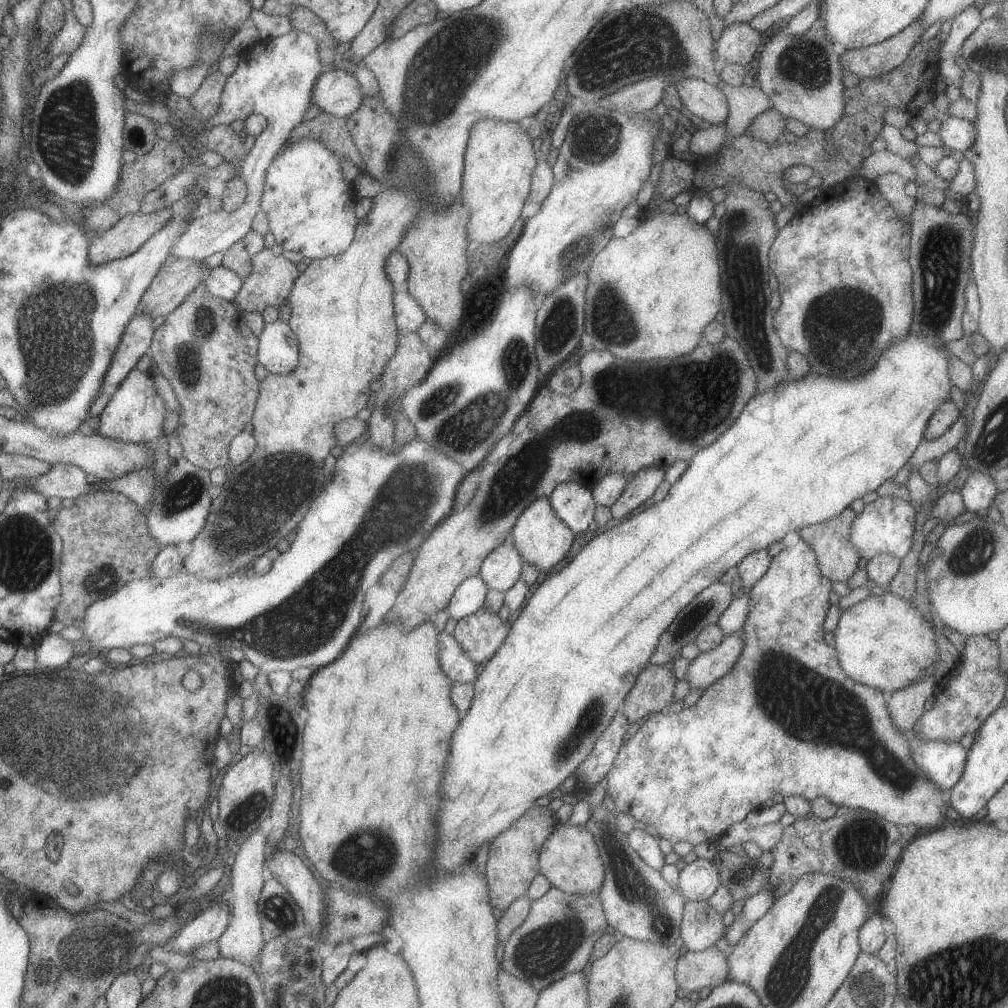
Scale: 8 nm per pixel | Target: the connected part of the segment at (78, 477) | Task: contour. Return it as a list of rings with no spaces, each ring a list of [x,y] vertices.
[[[74,464],[52,467],[46,474],[31,479],[29,485],[43,496],[59,497],[67,502],[78,496],[93,493],[93,484],[86,481],[86,472]]]

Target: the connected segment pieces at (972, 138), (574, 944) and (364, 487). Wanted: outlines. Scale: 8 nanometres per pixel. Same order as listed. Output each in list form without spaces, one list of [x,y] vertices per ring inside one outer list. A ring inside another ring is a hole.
[[[954,116],[941,124],[939,135],[944,145],[959,155],[976,142],[976,128],[973,124]]]
[[[550,887],[542,898],[532,901],[528,918],[505,942],[501,968],[516,978],[527,980],[537,991],[541,991],[571,972],[588,969],[588,965],[592,961],[591,952],[594,942],[596,942],[598,936],[606,933],[606,926],[608,925],[609,922],[599,893],[588,895],[568,894],[559,888]]]
[[[367,438],[351,442],[351,444],[343,446],[343,450],[344,452],[337,458],[336,470],[334,470],[332,478],[326,480],[323,492],[320,492],[320,496],[312,502],[310,510],[306,512],[304,520],[300,522],[298,532],[296,532],[296,538],[294,538],[294,542],[292,542],[290,549],[287,552],[281,553],[280,556],[273,561],[272,569],[267,574],[258,576],[251,573],[251,571],[244,571],[240,574],[228,576],[228,578],[224,578],[224,580],[202,580],[183,570],[169,578],[160,579],[151,577],[148,579],[137,579],[128,584],[124,584],[124,586],[117,592],[114,592],[112,596],[94,602],[94,604],[87,609],[86,614],[84,614],[84,623],[80,626],[80,630],[84,632],[83,638],[86,638],[91,644],[92,652],[104,654],[113,648],[130,650],[136,645],[152,645],[154,642],[170,636],[182,640],[192,640],[201,645],[204,650],[213,649],[226,652],[231,648],[240,649],[244,651],[245,659],[267,674],[273,671],[292,672],[300,667],[308,667],[315,671],[322,666],[326,666],[326,664],[330,664],[330,662],[333,662],[336,658],[339,658],[342,652],[344,652],[344,648],[348,646],[357,634],[360,624],[362,624],[363,602],[367,596],[368,590],[374,586],[376,582],[382,581],[381,577],[384,575],[384,572],[390,568],[393,560],[396,560],[396,558],[402,556],[402,554],[406,554],[406,552],[414,551],[415,548],[418,550],[423,543],[422,540],[424,540],[424,536],[426,536],[428,532],[434,530],[445,517],[453,513],[454,498],[456,498],[458,486],[460,486],[460,483],[464,480],[464,476],[466,476],[468,472],[465,468],[462,468],[460,464],[454,462],[454,460],[450,460],[444,452],[430,448],[428,444],[426,444],[424,440],[420,440],[420,438],[414,438],[412,442],[406,442],[402,448],[394,449],[394,452],[380,450],[378,446],[374,446],[372,442],[368,442]]]

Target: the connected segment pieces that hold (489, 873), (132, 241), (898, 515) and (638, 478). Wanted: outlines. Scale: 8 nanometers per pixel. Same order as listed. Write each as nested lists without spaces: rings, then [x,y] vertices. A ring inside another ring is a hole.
[[[534,805],[490,843],[485,878],[492,906],[503,912],[518,897],[527,894],[532,881],[541,874],[539,869],[540,849],[545,840],[556,830],[558,824],[560,823],[555,812],[549,807]]]
[[[172,206],[160,208],[153,214],[137,212],[124,216],[113,228],[91,234],[92,264],[124,259],[136,253],[156,232],[162,230],[174,216]]]
[[[898,496],[879,497],[865,504],[864,512],[854,518],[851,530],[852,544],[860,557],[870,561],[876,554],[886,552],[896,558],[904,558],[914,543],[917,512],[918,510],[908,500]]]
[[[659,466],[642,468],[632,480],[628,481],[628,486],[622,492],[622,496],[611,506],[613,518],[617,520],[626,519],[628,514],[632,514],[631,512],[634,512],[636,508],[653,496],[656,488],[664,479],[665,469]]]

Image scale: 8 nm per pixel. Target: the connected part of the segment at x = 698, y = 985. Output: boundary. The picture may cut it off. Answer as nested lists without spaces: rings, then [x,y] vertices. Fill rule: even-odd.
[[[716,945],[705,948],[703,951],[696,952],[684,949],[677,954],[676,980],[680,987],[686,992],[691,993],[700,991],[705,986],[713,988],[719,986],[727,978],[728,959],[726,953],[720,950]]]

